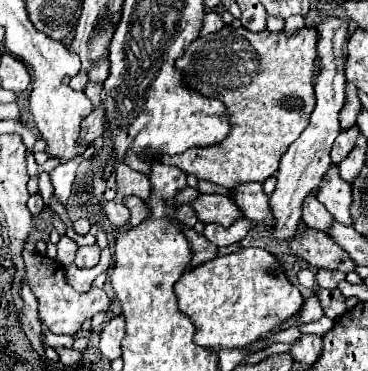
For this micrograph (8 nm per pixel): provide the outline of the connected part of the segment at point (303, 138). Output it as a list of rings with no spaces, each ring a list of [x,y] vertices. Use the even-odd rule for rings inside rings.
[[[329,17],[317,27],[317,31],[319,31],[317,53],[321,57],[321,71],[319,71],[317,83],[315,83],[317,105],[311,113],[307,129],[293,141],[293,145],[289,145],[289,151],[283,155],[279,171],[277,171],[277,187],[269,197],[269,209],[271,209],[273,221],[275,221],[271,227],[271,235],[279,241],[295,235],[297,223],[301,219],[301,203],[303,203],[305,195],[309,191],[317,189],[325,171],[331,165],[329,149],[341,131],[337,115],[339,115],[341,105],[345,103],[345,57],[343,57],[343,51],[345,51],[345,43],[347,43],[347,25],[349,23],[345,19]]]

